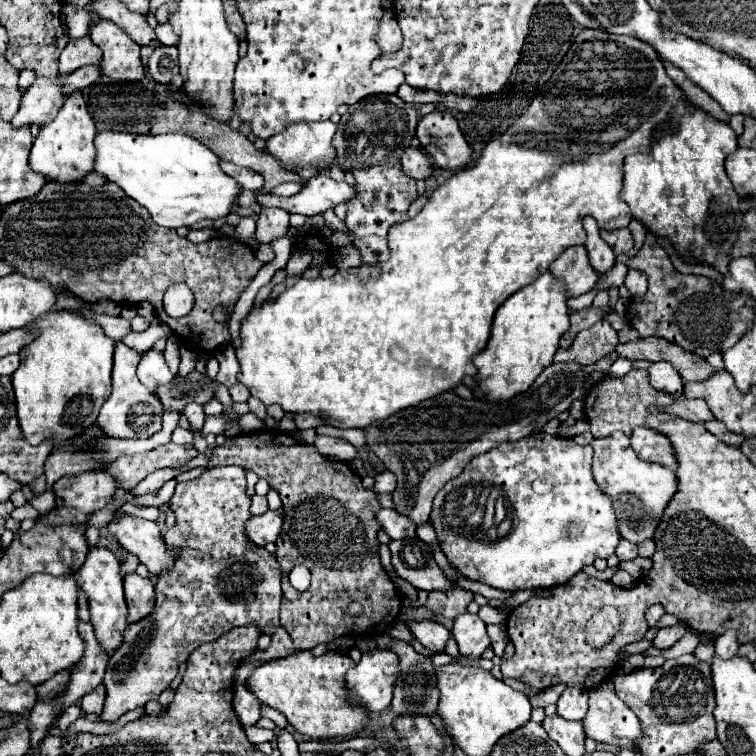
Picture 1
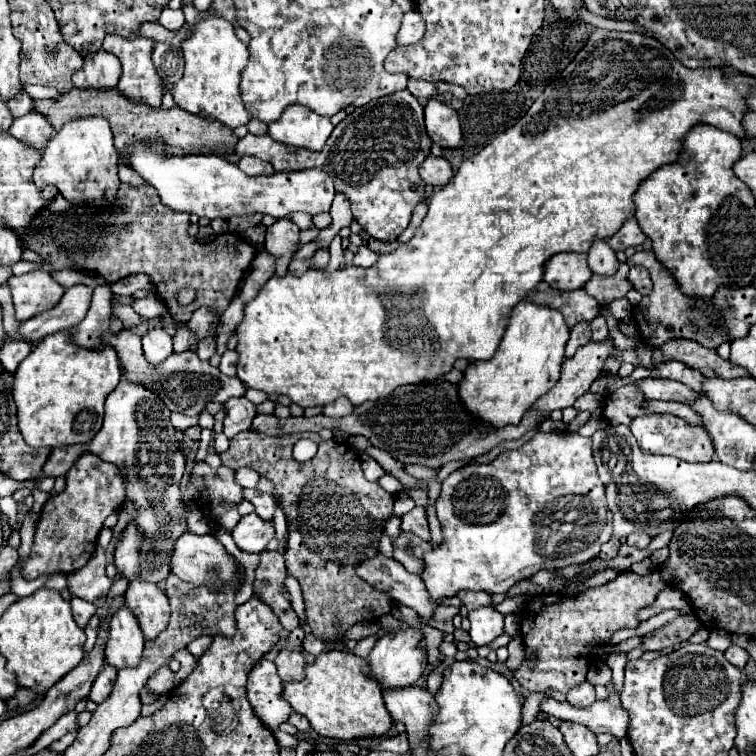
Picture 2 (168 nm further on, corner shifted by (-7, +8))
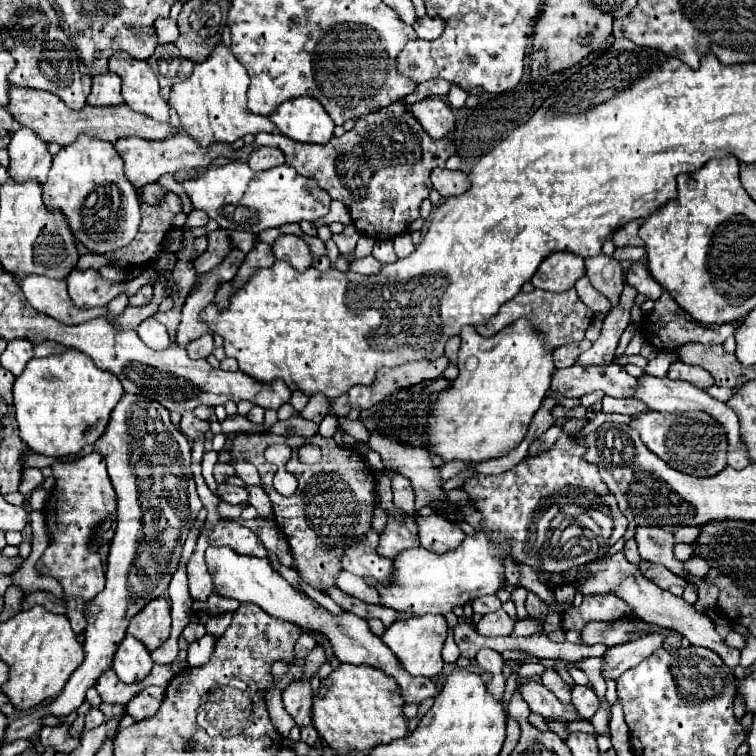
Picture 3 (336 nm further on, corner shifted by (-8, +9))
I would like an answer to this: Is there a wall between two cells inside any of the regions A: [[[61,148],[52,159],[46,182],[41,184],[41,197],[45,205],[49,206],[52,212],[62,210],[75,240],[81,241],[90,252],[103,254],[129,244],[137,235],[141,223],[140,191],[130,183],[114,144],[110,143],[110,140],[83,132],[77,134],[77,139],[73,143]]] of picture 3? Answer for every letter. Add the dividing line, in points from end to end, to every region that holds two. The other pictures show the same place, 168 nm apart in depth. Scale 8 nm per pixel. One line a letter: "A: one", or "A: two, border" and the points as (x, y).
A: one

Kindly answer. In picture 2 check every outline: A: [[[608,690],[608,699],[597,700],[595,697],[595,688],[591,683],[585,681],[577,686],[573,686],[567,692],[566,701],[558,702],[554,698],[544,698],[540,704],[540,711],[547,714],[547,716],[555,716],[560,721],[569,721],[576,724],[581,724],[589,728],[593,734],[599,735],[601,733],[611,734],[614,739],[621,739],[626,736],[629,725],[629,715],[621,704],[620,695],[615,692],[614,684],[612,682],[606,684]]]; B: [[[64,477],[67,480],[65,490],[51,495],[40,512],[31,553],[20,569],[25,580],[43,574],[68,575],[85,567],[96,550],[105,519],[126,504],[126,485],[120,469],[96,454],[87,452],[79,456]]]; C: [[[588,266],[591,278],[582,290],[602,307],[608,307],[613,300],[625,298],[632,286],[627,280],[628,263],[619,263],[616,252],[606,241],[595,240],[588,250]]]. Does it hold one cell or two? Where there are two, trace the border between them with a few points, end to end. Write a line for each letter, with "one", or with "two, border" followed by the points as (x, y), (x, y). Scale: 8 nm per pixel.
A: two, border (596, 700), (584, 707), (578, 707), (565, 701)
B: one
C: two, border (620, 263), (613, 275), (606, 276), (597, 273), (592, 275)

